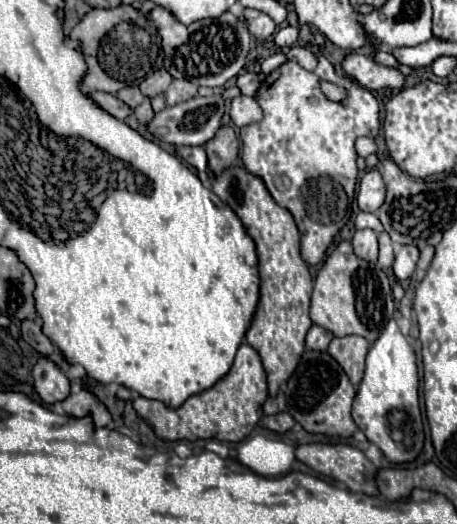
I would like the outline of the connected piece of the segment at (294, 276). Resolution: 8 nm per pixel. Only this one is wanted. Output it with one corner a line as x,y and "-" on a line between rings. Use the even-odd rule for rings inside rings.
230,166
220,174
212,176
212,192
224,198
226,204
236,212
246,228
246,234
256,244
258,274
260,274
260,300
246,332
248,344
260,354
270,396
276,396
282,382
290,378
300,362
304,350
304,336
312,326
308,316
312,276
306,262
300,256
300,232
292,214
278,206
266,190
262,178
250,174
242,166

